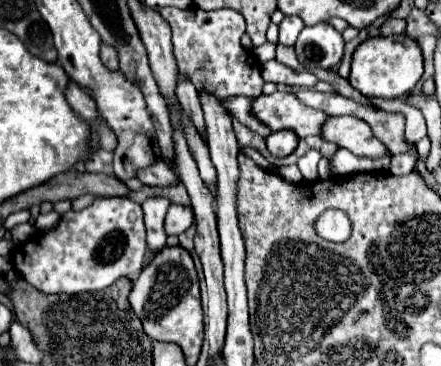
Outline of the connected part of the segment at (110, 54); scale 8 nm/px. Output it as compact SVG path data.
M101 44L101 62L103 62L109 70L117 70L117 68L119 68L119 60L117 60L115 48Z

